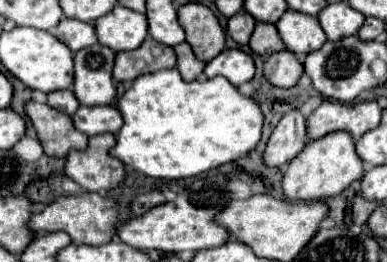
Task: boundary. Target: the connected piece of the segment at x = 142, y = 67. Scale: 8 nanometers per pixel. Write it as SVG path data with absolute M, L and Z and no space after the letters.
M153 38L145 40L133 52L119 52L113 66L117 82L131 82L139 74L155 72L159 68L175 68L175 54L171 46L159 46Z

